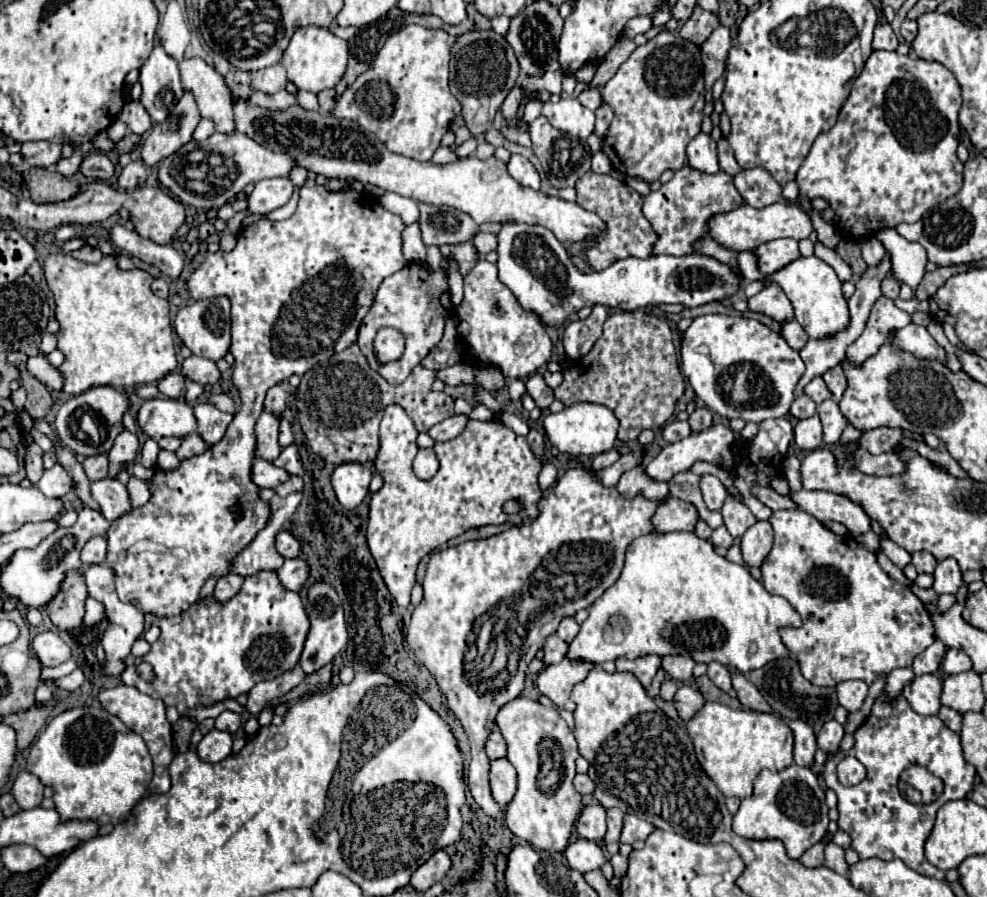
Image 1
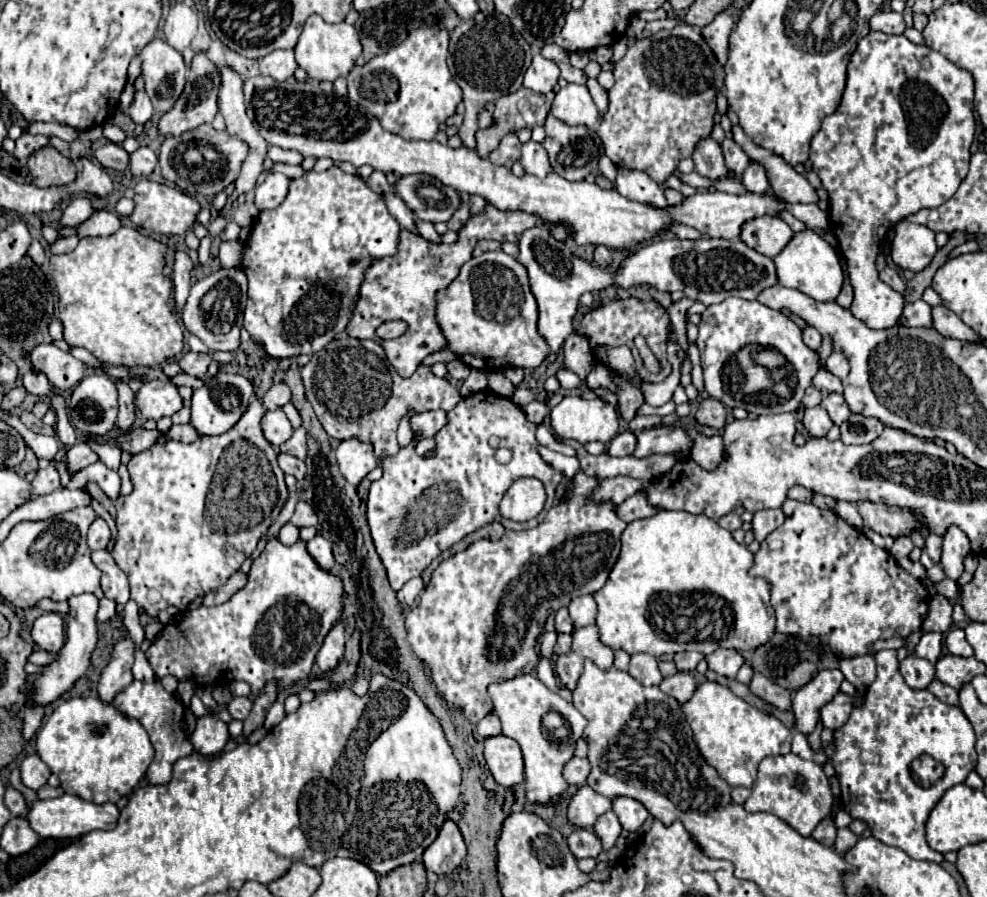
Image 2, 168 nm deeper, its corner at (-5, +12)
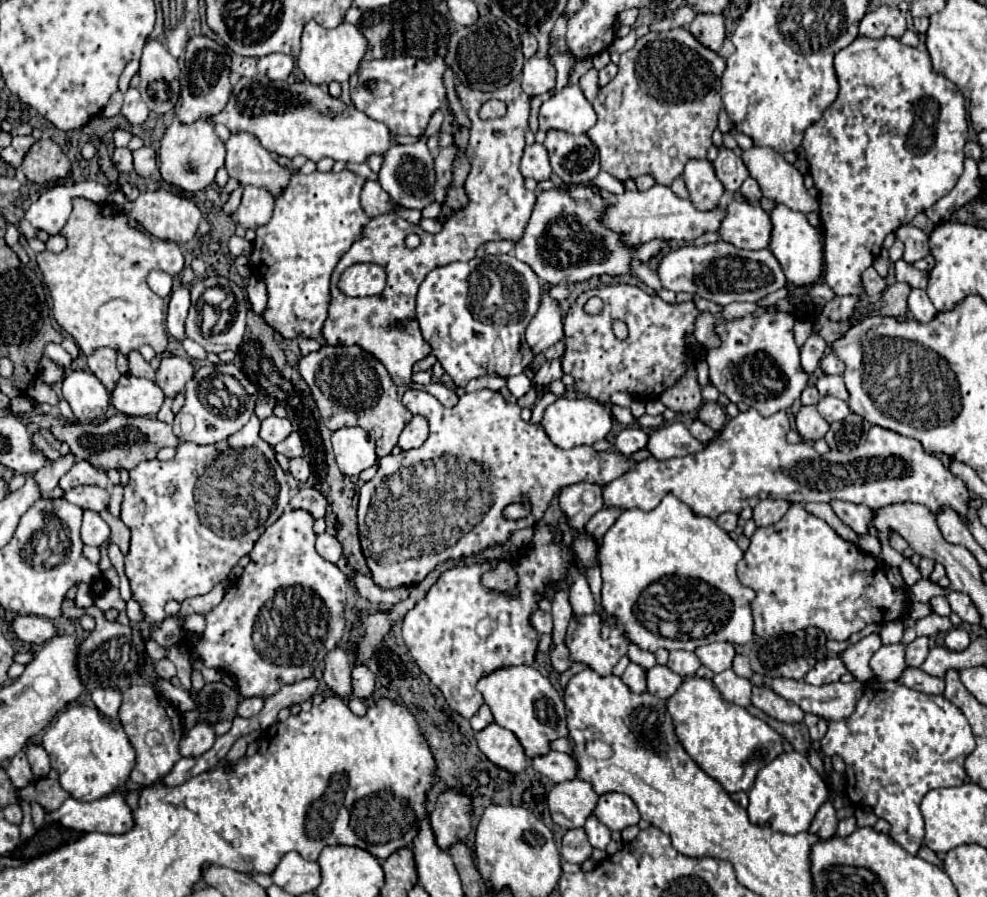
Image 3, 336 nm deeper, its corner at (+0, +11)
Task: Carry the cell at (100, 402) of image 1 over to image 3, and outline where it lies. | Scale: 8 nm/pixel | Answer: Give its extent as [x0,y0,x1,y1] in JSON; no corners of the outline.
[63,371,109,421]

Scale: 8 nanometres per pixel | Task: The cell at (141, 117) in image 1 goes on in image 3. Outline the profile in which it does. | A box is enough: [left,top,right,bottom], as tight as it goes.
[121,87,149,125]

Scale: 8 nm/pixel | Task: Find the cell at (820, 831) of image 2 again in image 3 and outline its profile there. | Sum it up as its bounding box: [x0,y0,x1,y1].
[809,801,837,839]

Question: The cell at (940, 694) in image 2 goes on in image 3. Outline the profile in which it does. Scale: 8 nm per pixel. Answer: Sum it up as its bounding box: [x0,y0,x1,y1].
[897,667,943,695]

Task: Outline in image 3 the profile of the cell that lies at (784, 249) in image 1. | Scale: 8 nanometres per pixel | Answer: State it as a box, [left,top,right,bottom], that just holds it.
[719,201,771,249]

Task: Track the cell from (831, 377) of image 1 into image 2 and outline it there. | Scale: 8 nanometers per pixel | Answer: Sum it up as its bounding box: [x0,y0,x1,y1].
[824,352,850,380]

